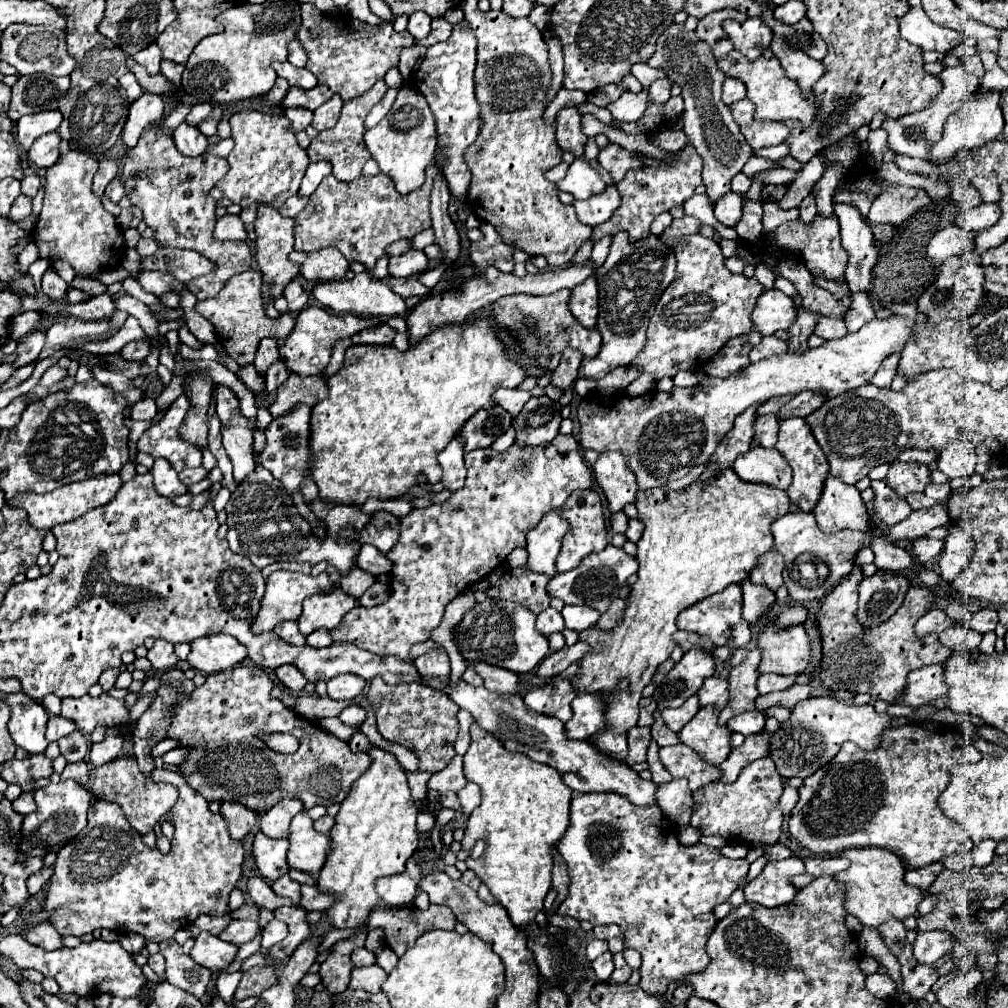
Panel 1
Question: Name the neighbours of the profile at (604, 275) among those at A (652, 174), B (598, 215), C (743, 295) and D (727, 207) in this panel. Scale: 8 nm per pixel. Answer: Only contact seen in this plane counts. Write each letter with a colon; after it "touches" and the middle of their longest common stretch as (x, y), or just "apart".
A: touches (628, 236)
B: apart
C: touches (655, 306)
D: apart

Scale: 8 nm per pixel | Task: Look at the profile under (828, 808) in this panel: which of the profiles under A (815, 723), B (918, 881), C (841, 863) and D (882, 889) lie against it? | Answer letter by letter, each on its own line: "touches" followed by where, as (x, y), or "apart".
A: touches (856, 745)
B: touches (926, 865)
C: touches (827, 854)
D: touches (876, 847)

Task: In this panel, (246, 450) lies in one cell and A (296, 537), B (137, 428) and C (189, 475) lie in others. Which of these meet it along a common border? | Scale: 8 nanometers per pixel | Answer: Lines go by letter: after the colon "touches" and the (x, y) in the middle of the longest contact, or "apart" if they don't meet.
A: touches (249, 473)
B: apart
C: apart

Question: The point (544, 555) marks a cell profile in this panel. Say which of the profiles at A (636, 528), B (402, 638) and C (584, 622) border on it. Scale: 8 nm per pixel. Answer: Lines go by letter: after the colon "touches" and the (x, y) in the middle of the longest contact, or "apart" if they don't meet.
A: apart
B: touches (538, 523)
C: apart

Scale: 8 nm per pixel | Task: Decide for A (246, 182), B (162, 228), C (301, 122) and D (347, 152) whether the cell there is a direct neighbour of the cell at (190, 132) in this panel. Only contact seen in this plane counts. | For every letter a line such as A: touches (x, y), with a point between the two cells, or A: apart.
A: apart
B: touches (182, 153)
C: apart
D: apart

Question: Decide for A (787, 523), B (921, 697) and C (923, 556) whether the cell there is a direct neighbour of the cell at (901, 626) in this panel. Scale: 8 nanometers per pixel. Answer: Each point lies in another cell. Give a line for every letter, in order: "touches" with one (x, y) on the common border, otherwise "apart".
A: touches (838, 583)
B: touches (910, 672)
C: apart

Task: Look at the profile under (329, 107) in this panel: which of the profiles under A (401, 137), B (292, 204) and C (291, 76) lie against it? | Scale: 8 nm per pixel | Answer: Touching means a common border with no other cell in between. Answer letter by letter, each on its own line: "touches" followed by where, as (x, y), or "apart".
A: apart
B: apart
C: apart

